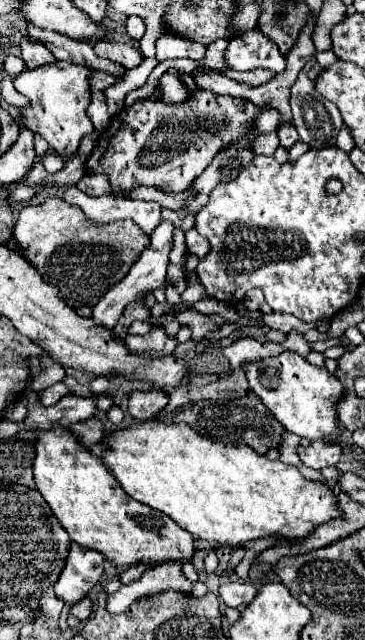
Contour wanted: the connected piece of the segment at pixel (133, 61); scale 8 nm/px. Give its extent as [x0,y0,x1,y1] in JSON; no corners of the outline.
[94,40,142,68]

